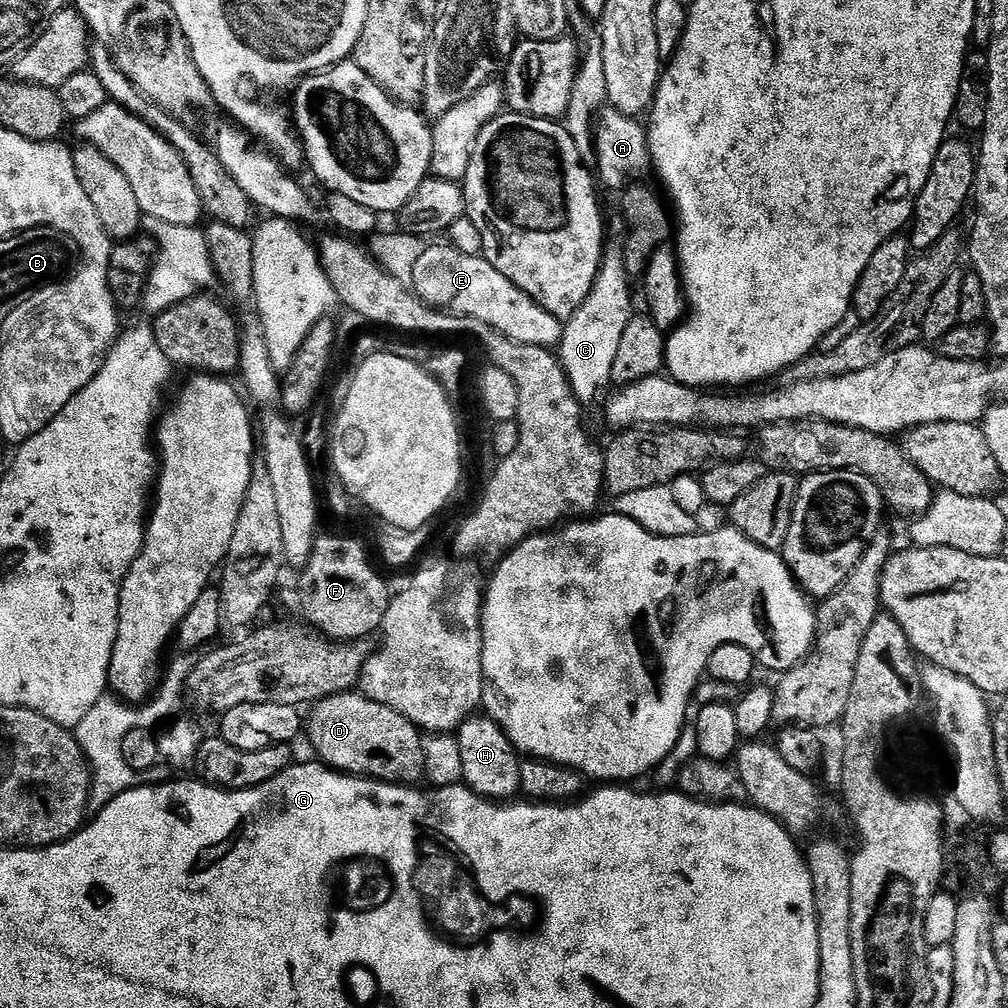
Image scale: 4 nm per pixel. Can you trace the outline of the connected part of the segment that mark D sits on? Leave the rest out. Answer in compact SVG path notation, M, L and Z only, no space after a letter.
M353 690L334 694L311 705L306 716L306 740L312 743L319 763L350 776L382 780L386 784L416 786L424 780L424 736L419 728L402 718L398 710L382 706Z

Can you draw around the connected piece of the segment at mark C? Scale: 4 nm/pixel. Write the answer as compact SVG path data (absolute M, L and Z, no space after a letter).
M609 243L604 249L604 257L600 259L600 273L596 275L590 294L586 294L586 302L578 306L578 310L564 324L564 333L558 345L558 359L564 367L565 374L572 387L577 401L592 400L600 392L600 387L612 379L612 367L618 345L622 339L622 330L626 330L626 322L634 315L632 309L632 288L630 277L624 261L624 245Z

